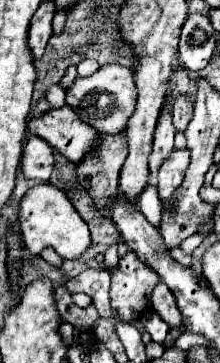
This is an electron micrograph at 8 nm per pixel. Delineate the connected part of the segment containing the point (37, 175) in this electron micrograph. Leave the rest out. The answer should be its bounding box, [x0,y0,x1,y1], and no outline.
[23,135,53,181]

